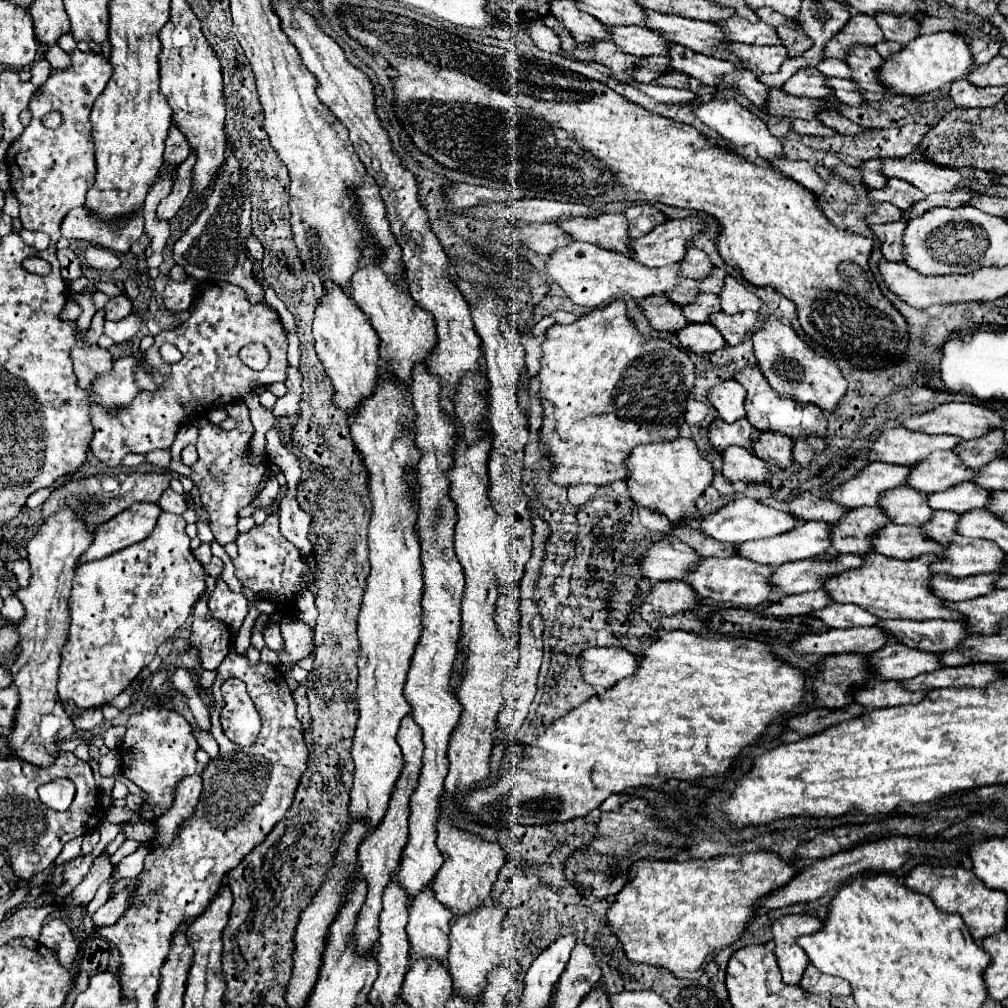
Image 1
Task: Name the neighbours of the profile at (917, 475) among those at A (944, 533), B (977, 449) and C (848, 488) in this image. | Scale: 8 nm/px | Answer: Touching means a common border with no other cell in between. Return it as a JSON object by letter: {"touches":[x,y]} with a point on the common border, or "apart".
{"A":"apart","B":{"touches":[961,461]},"C":{"touches":[907,474]}}

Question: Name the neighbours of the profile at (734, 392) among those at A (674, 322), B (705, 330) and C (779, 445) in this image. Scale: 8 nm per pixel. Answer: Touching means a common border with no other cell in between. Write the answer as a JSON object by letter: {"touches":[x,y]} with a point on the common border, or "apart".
{"A":"apart","B":"apart","C":"apart"}

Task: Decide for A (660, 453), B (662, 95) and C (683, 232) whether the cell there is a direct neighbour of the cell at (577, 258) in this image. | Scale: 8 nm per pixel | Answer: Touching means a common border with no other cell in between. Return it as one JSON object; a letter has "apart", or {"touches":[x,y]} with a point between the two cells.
{"A":"apart","B":"apart","C":{"touches":[648,266]}}

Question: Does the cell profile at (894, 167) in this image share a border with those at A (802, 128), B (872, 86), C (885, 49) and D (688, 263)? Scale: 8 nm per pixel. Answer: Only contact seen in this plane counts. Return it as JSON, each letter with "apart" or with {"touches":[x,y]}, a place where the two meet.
{"A":"apart","B":"apart","C":"apart","D":"apart"}

